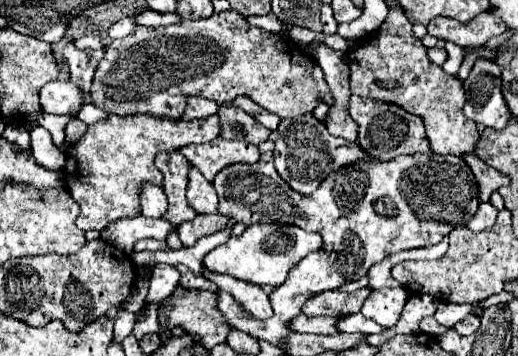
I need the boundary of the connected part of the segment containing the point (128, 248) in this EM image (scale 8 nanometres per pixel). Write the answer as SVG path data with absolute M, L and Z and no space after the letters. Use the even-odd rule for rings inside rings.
M137 216L137 218L121 218L119 222L113 222L107 230L101 232L101 238L111 242L113 246L119 246L119 250L123 250L125 254L131 254L133 244L137 240L141 238L165 240L171 230L175 230L175 226L171 226L163 218Z

